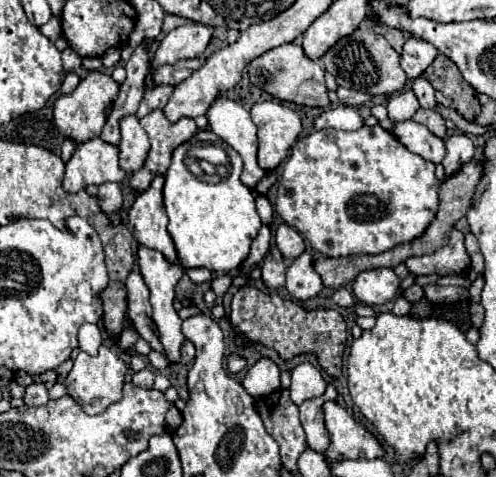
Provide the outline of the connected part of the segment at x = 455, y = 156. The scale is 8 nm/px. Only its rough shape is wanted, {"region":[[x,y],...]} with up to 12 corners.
{"region":[[466,134],[444,138],[446,176],[454,174],[474,156]]}

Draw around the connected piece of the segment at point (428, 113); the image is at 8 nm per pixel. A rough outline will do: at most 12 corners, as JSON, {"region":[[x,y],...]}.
{"region":[[436,110],[414,114],[412,120],[428,126],[434,136],[446,136],[444,118]]}

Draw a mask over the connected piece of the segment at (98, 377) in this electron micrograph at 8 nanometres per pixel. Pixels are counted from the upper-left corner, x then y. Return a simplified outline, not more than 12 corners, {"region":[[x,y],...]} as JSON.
{"region":[[78,354],[64,384],[86,414],[122,400],[126,364]]}

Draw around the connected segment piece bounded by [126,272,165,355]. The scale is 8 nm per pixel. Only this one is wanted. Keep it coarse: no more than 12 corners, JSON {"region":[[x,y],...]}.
{"region":[[138,272],[128,274],[128,318],[138,334],[165,355],[150,328],[150,292]]}

